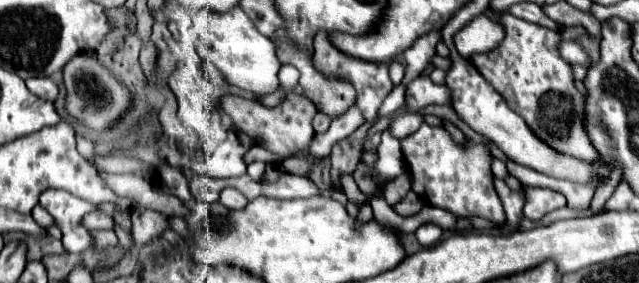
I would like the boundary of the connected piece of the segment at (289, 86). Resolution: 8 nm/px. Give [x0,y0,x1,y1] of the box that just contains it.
[278,64,300,96]

